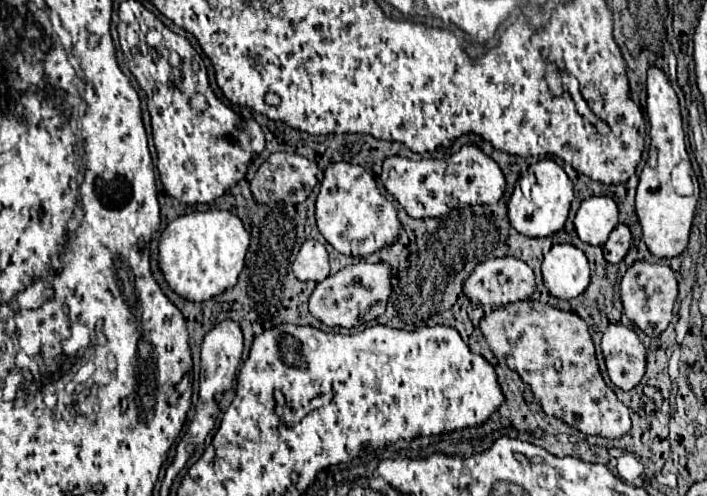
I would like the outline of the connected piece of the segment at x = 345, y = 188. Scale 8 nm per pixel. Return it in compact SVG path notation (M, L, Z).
M348 162L332 164L324 172L316 198L316 224L334 250L354 258L366 258L386 246L392 246L398 242L398 234L402 230L396 208L378 192L374 178L364 168Z

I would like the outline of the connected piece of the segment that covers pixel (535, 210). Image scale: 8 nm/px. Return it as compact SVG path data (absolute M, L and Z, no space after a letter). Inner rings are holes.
M540 160L538 164L532 166L532 170L536 174L532 198L526 200L524 196L516 196L512 192L508 200L508 218L510 218L510 226L514 226L514 230L518 230L522 236L542 238L562 230L570 212L570 202L574 200L574 192L572 192L570 178L562 170L562 166L558 166L554 160Z

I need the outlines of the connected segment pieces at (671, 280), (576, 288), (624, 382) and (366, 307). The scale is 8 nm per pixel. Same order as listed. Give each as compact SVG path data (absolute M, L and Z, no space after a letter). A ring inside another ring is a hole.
M644 260L634 262L620 282L620 300L624 306L624 314L648 336L658 336L668 328L676 296L678 282L674 270L668 264L650 264Z
M554 244L550 252L544 254L542 278L552 296L560 300L572 300L588 288L588 260L582 250L572 244Z
M610 324L602 336L602 354L614 386L632 390L646 372L646 348L624 324Z
M358 262L342 268L338 274L324 278L316 284L308 308L322 324L336 328L356 328L384 314L390 296L390 268L386 264Z

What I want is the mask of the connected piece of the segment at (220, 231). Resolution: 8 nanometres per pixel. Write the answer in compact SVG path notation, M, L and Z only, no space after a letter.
M222 210L192 212L168 222L164 228L160 236L158 264L164 280L178 296L190 302L204 302L238 282L248 244L250 234L234 214Z

